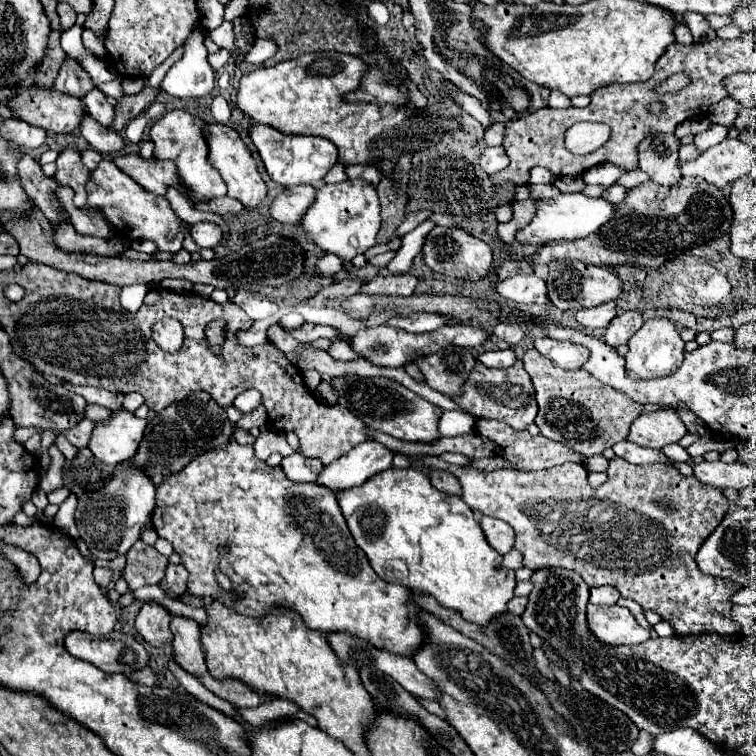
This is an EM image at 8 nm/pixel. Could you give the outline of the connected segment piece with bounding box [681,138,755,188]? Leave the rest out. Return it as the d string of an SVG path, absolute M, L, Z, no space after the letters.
M725 138L721 144L705 150L697 160L681 166L687 176L703 176L707 182L725 188L751 170L753 148L737 138Z

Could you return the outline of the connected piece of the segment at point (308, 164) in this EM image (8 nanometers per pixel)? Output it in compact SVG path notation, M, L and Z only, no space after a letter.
M251 124L249 138L259 152L269 178L285 188L299 184L317 184L337 162L337 148L327 138L281 134L279 130L271 130L271 126L261 126L261 124Z

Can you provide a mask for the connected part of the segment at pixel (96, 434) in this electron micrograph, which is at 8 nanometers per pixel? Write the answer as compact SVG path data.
M117 408L111 412L109 420L95 422L89 450L95 454L97 460L113 466L137 452L145 426L147 420L137 418L125 408Z

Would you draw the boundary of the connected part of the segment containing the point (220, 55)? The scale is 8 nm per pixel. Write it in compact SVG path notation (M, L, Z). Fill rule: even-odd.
M217 50L217 52L213 52L213 54L209 54L209 64L211 64L211 68L217 72L217 70L221 70L223 66L225 66L225 62L229 60L229 52L227 50Z

